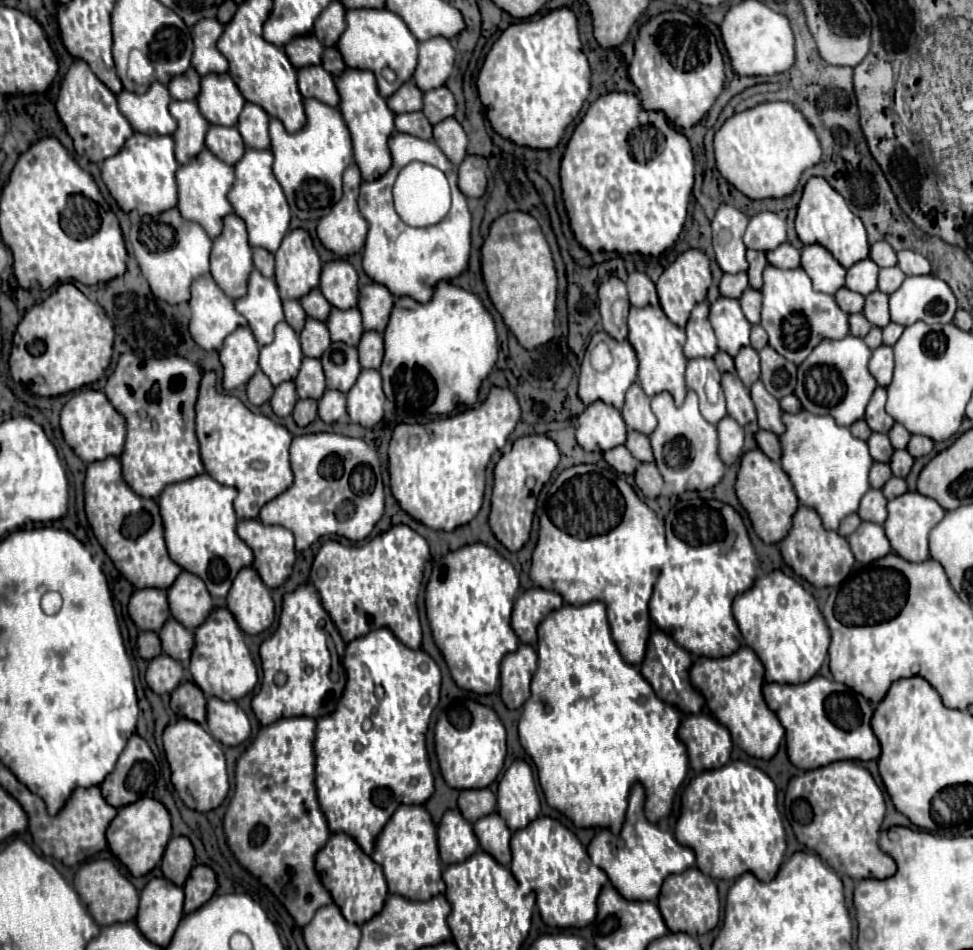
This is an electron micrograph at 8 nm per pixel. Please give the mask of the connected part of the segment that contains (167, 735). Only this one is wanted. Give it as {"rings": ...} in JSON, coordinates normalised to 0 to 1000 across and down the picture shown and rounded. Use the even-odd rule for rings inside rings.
{"rings":[[[187,756],[181,762],[175,762],[169,768],[169,789],[177,813],[177,825],[193,851],[214,855],[230,844],[236,832],[236,823],[232,815],[228,783],[220,779],[203,760]]]}

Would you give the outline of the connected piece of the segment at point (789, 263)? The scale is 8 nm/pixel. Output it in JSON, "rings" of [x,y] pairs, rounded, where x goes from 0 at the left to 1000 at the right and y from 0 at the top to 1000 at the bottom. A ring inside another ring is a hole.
{"rings":[[[806,255],[804,259],[800,259],[800,263],[793,263],[787,269],[789,269],[789,276],[793,280],[804,282],[804,284],[822,280],[822,265],[812,255]]]}

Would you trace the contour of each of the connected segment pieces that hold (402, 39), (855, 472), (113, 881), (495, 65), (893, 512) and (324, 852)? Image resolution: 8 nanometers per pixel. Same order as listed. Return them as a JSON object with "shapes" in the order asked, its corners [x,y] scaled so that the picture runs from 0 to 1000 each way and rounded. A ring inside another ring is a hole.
{"shapes":[[[[393,8],[393,11],[358,11],[356,13],[356,36],[351,36],[351,44],[347,44],[347,53],[354,59],[358,72],[364,74],[382,74],[388,84],[388,95],[395,103],[401,103],[413,88],[423,84],[428,67],[430,67],[430,42],[419,32],[417,23]],[[401,69],[409,82],[407,86],[397,86],[393,82],[393,72]]],[[[830,432],[806,436],[808,455],[804,465],[804,495],[812,501],[822,531],[832,533],[845,545],[849,558],[861,558],[865,545],[878,541],[886,522],[894,516],[892,497],[898,488],[892,467],[878,461],[874,451],[861,448],[857,440],[839,438]]],[[[95,905],[95,907],[84,909],[76,922],[76,933],[101,975],[113,975],[119,971],[134,971],[140,966],[142,939],[136,933],[136,928],[129,922],[125,922],[125,918],[121,916],[121,912],[117,907]]],[[[573,8],[553,21],[524,25],[504,51],[497,69],[491,78],[489,91],[493,107],[499,114],[499,122],[506,135],[514,143],[534,154],[553,156],[553,158],[565,158],[573,154],[573,149],[580,143],[580,137],[594,122],[600,105],[606,99],[606,69],[602,57],[598,55],[598,44],[590,13],[586,8]]],[[[931,518],[919,526],[913,528],[913,547],[909,549],[911,566],[921,583],[927,583],[927,587],[935,592],[950,592],[956,587],[956,577],[954,577],[954,564],[956,558],[972,543],[972,537],[960,528],[958,524],[952,524],[943,518]]],[[[341,878],[337,888],[325,901],[325,916],[331,931],[341,941],[343,949],[351,958],[354,966],[364,973],[374,973],[388,962],[399,945],[393,912],[388,912],[358,878]]]]}

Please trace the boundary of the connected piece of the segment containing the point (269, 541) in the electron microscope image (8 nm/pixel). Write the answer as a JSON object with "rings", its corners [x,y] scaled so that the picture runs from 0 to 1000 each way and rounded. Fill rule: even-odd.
{"rings":[[[247,547],[245,564],[261,581],[261,598],[277,621],[290,617],[304,592],[302,564],[290,554],[273,554],[267,547]]]}

